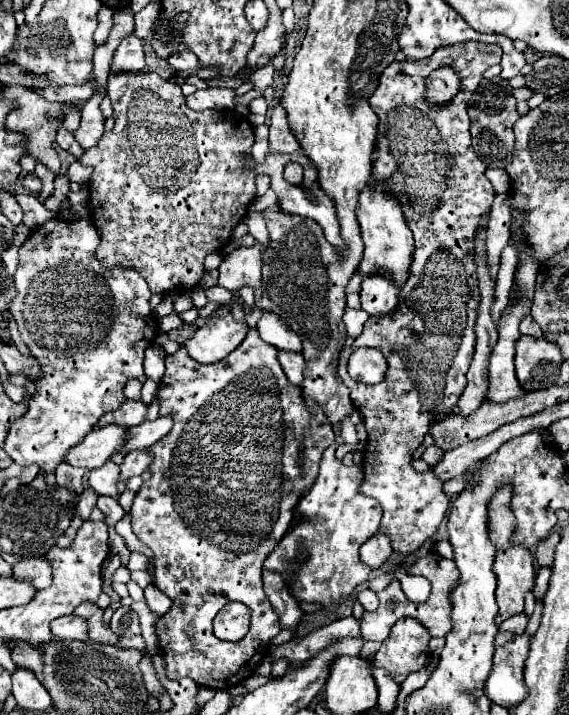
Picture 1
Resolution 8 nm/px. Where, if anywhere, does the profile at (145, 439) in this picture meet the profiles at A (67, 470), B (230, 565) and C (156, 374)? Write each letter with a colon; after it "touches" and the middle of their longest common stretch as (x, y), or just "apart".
A: apart
B: touches (169, 430)
C: apart

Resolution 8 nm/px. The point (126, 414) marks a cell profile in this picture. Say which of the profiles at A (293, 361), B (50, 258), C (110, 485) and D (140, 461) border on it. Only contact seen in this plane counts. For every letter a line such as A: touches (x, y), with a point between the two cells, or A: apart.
A: apart
B: touches (109, 411)
C: apart
D: apart

